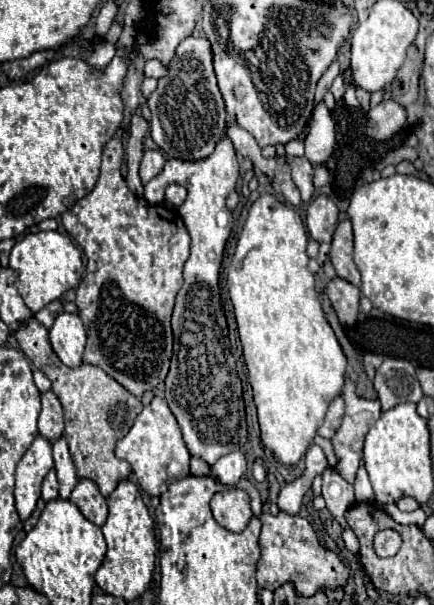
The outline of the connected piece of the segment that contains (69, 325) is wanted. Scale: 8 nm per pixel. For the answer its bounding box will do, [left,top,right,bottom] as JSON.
[49,312,87,368]

